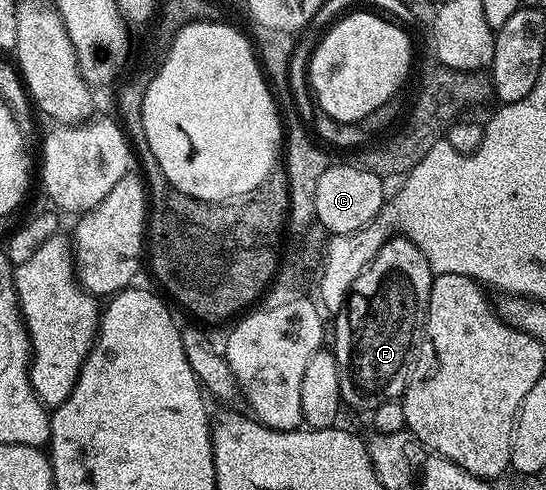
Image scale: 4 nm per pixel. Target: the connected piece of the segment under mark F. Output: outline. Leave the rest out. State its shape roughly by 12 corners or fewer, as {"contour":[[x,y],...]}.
{"contour":[[391,236],[333,318],[347,406],[405,390],[432,270]]}

